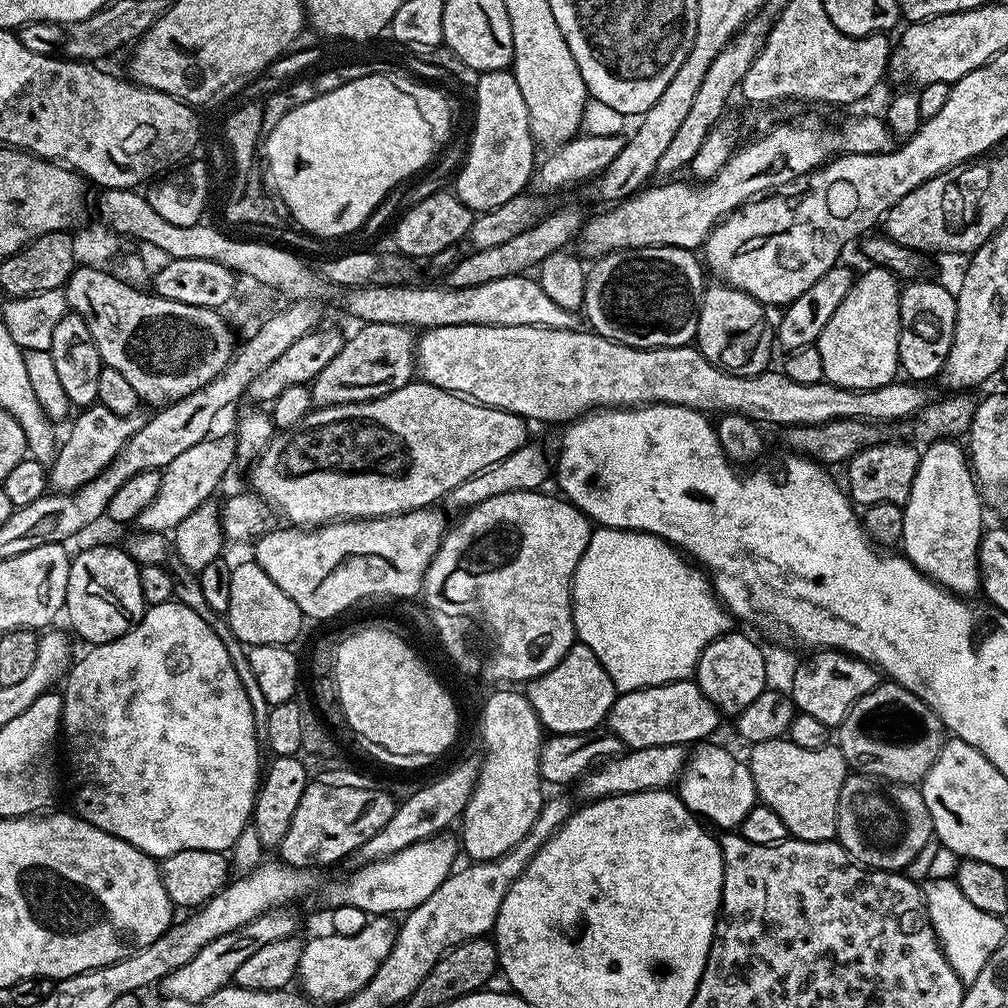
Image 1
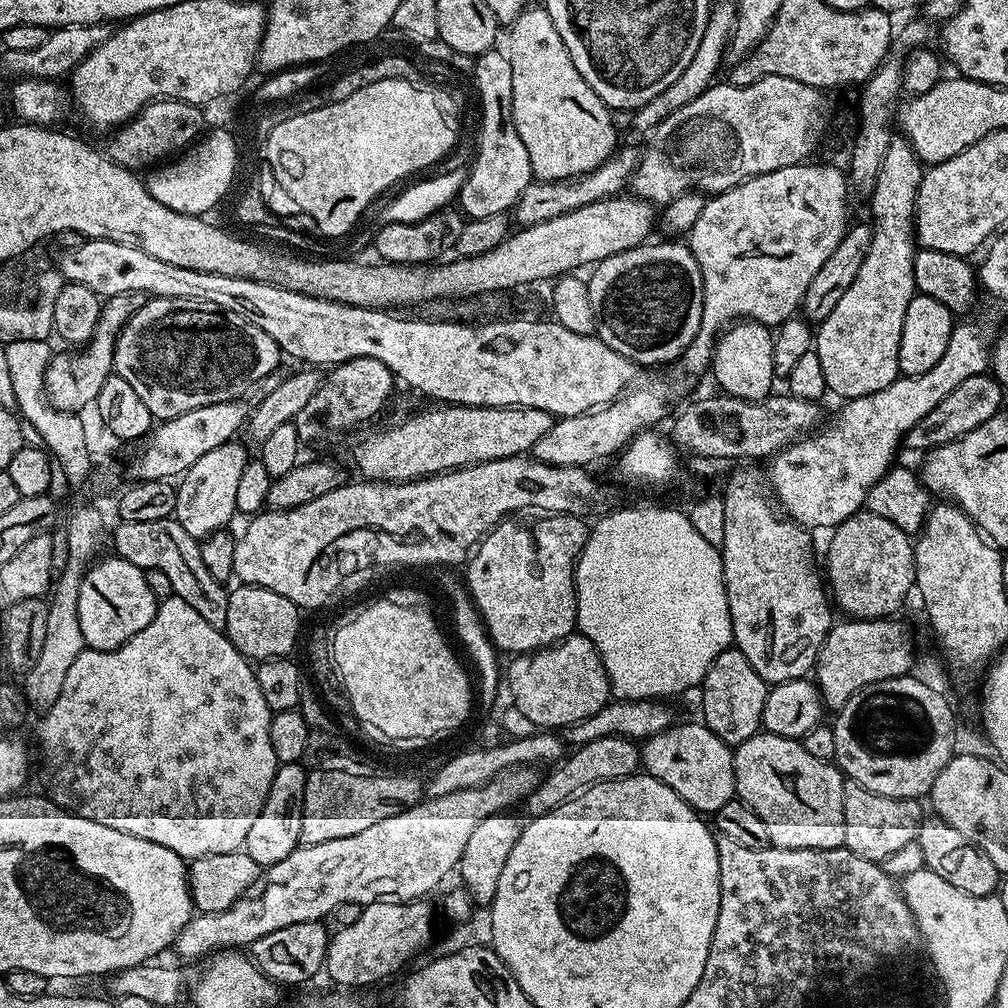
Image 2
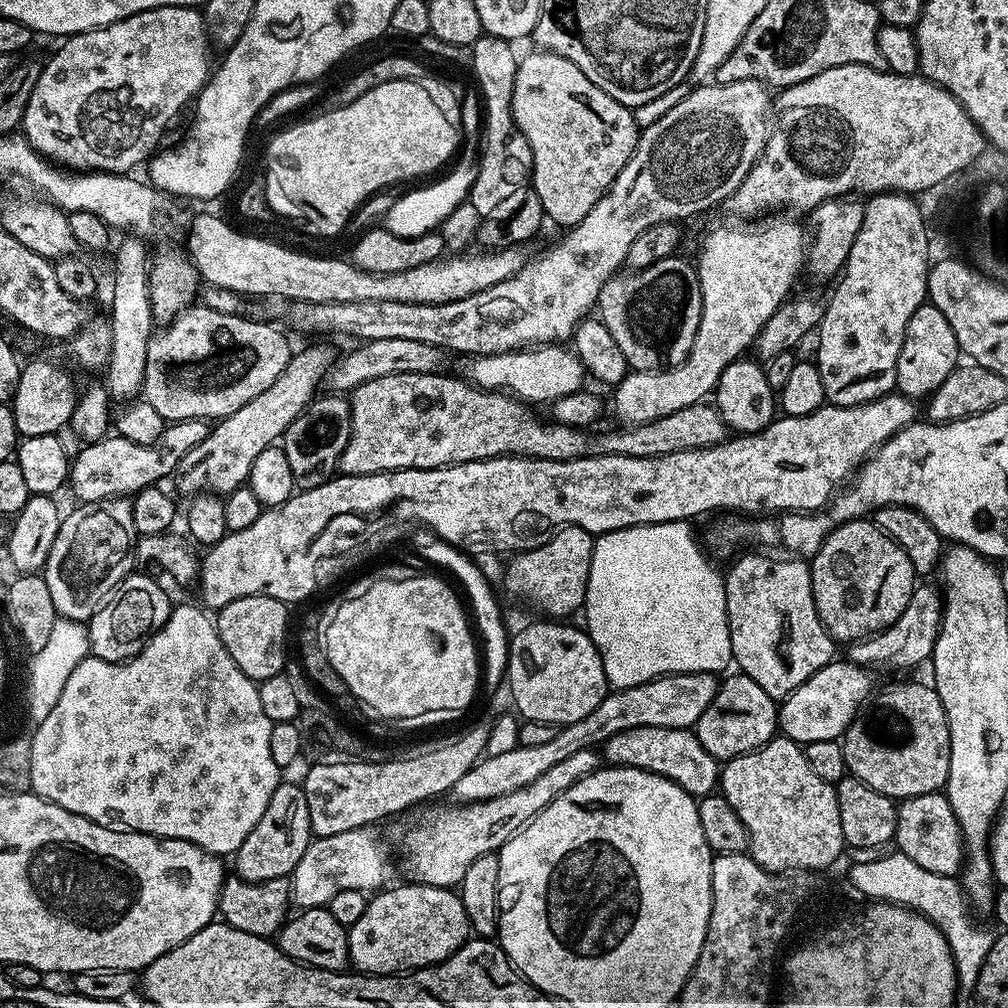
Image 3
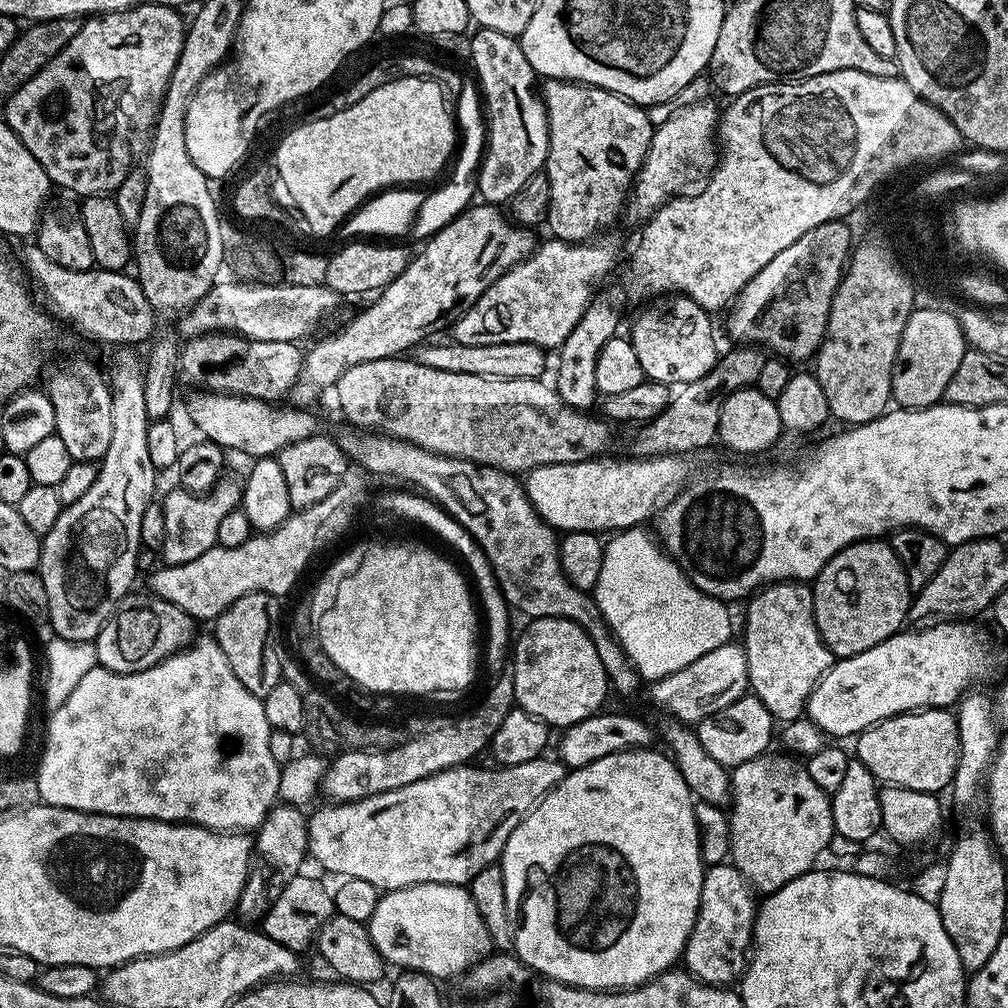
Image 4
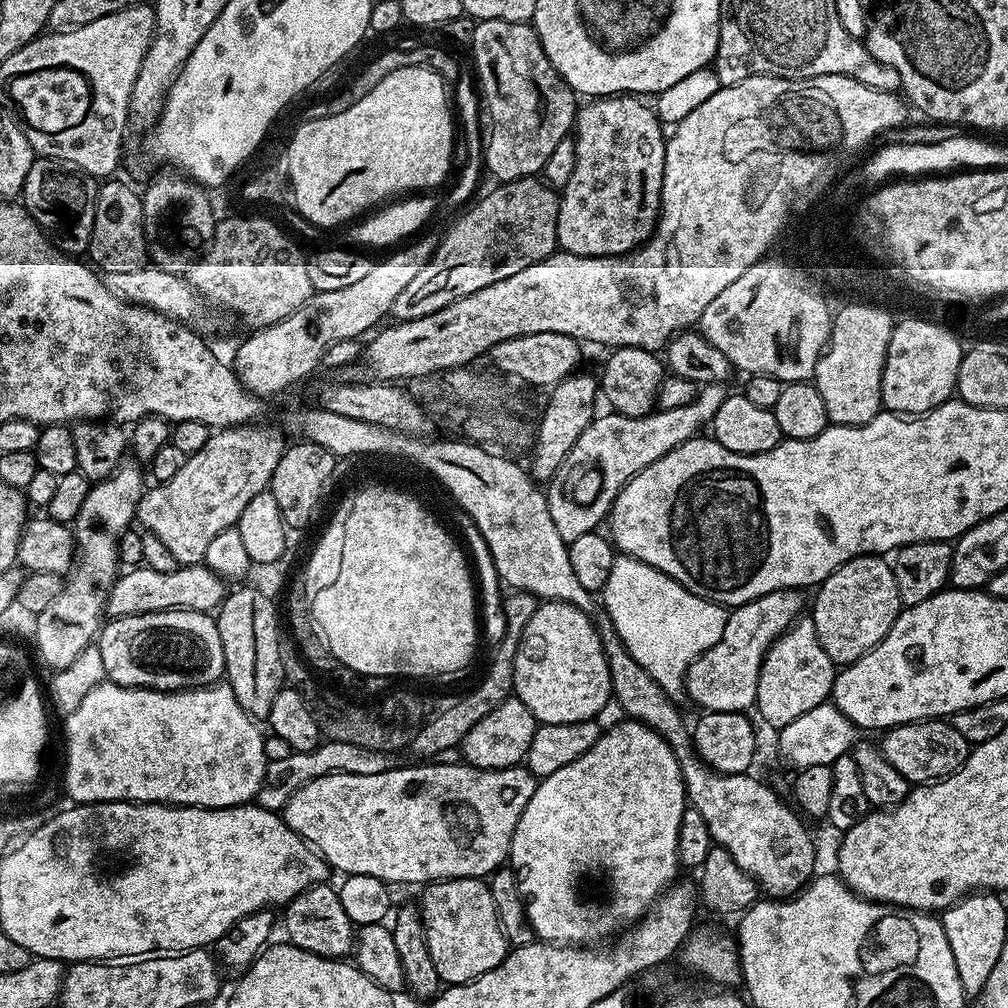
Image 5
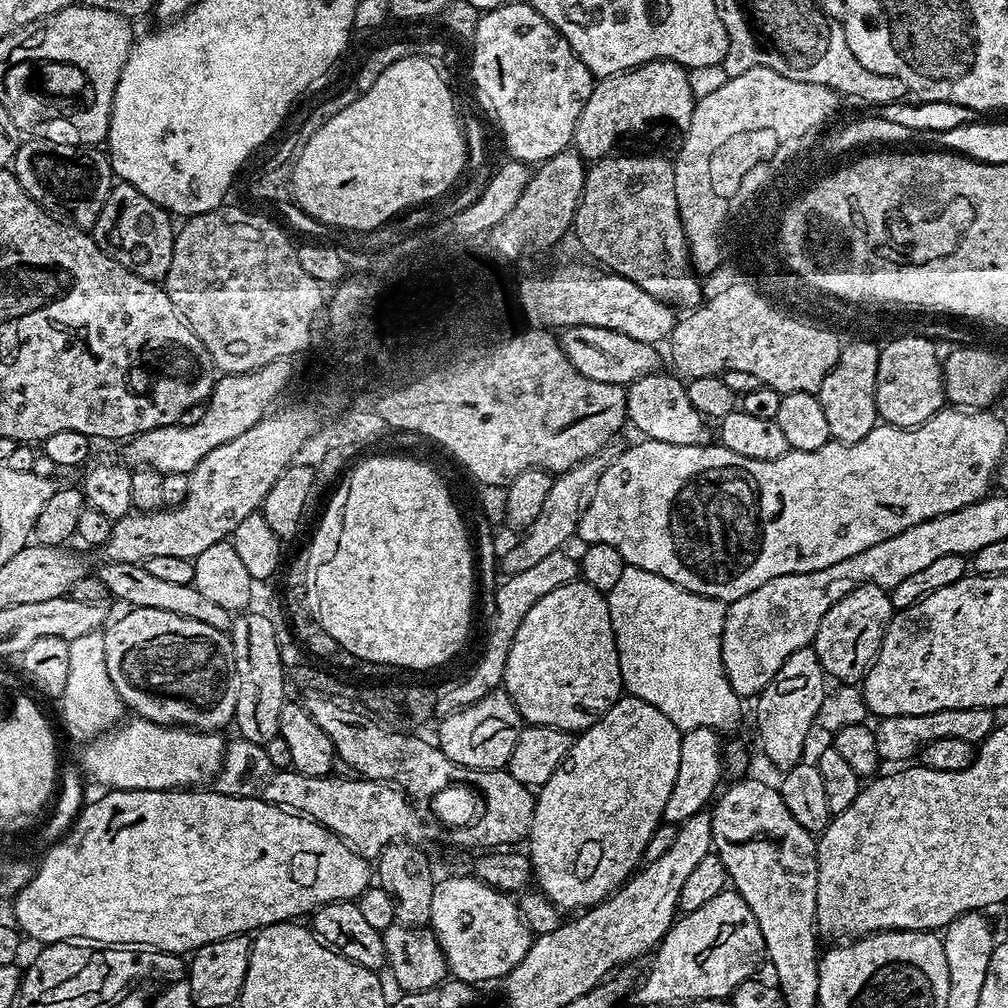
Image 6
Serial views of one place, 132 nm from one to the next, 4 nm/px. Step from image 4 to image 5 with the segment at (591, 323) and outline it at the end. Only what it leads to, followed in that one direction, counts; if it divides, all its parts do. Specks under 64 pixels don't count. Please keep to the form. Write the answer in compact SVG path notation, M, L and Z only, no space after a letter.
M575 372L553 385L549 391L550 398L546 402L544 414L536 432L536 444L532 450L528 473L537 483L545 483L552 479L566 454L581 437L582 431L595 419L596 396L598 400L599 383L595 375Z

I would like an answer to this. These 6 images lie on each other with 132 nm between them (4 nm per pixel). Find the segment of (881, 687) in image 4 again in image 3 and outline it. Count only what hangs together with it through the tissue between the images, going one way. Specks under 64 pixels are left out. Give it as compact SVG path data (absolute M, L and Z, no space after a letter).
M833 659L831 664L822 666L822 670L818 670L809 680L802 682L802 686L798 686L798 690L791 692L779 705L779 731L801 746L810 742L840 740L863 709L860 707L869 703L874 692L872 676L873 673L869 669L847 659Z

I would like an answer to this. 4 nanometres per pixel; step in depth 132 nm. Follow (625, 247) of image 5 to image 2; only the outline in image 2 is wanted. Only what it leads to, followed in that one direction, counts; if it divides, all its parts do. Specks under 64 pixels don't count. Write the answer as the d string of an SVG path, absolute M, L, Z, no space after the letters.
M543 6L527 8L512 21L510 31L506 55L512 67L512 121L518 130L518 138L522 138L522 146L526 146L526 154L530 154L533 177L537 180L569 180L602 166L618 147L613 109L598 98L586 78L578 74L578 66L574 66L570 50L566 50L566 42L562 42L562 34L558 34L548 11Z

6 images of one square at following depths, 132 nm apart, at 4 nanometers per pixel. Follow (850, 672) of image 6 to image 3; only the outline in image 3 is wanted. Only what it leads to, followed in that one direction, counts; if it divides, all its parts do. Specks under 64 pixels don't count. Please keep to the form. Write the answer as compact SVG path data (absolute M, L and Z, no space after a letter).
M861 518L848 520L844 524L835 525L832 533L822 542L822 546L811 557L812 589L814 590L814 606L816 613L833 641L848 640L855 642L867 640L893 624L906 610L912 592L918 586L918 577L914 566L910 566L910 558L902 554L902 546L898 546L871 519Z

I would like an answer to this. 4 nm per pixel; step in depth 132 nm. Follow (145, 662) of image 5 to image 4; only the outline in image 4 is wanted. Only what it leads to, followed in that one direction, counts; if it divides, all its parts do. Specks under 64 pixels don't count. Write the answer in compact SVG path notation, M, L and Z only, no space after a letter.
M151 594L134 595L125 596L96 636L96 658L101 668L112 672L141 672L182 651L194 639L194 621L178 606Z

